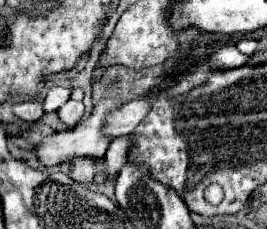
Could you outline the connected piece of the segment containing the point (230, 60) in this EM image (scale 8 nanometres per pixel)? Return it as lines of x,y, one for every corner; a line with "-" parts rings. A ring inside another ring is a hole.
225,45
225,47
217,49
207,61
209,61
211,71
227,71
227,69
245,65
249,59
247,59
247,55
239,55
235,45

